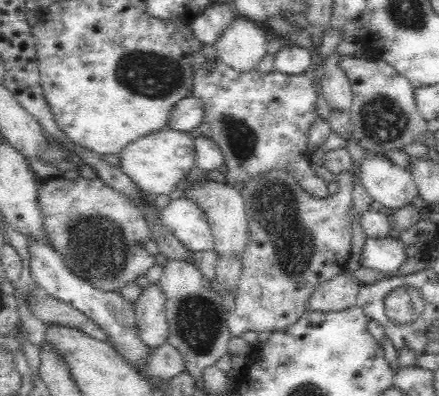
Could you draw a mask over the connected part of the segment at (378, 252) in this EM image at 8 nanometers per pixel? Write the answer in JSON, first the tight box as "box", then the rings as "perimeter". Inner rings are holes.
{"box":[359,236,408,277],"perimeter":[[[391,236],[366,238],[359,263],[390,277],[399,271],[407,258],[408,254],[401,240],[396,240]]]}

